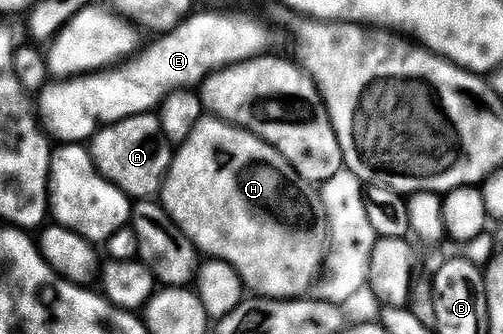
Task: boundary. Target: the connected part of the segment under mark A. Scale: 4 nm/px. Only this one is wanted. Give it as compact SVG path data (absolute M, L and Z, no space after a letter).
M155 113L134 115L106 124L95 132L89 150L95 168L132 201L154 200L162 192L163 180L173 158L173 144L165 137L159 116Z

